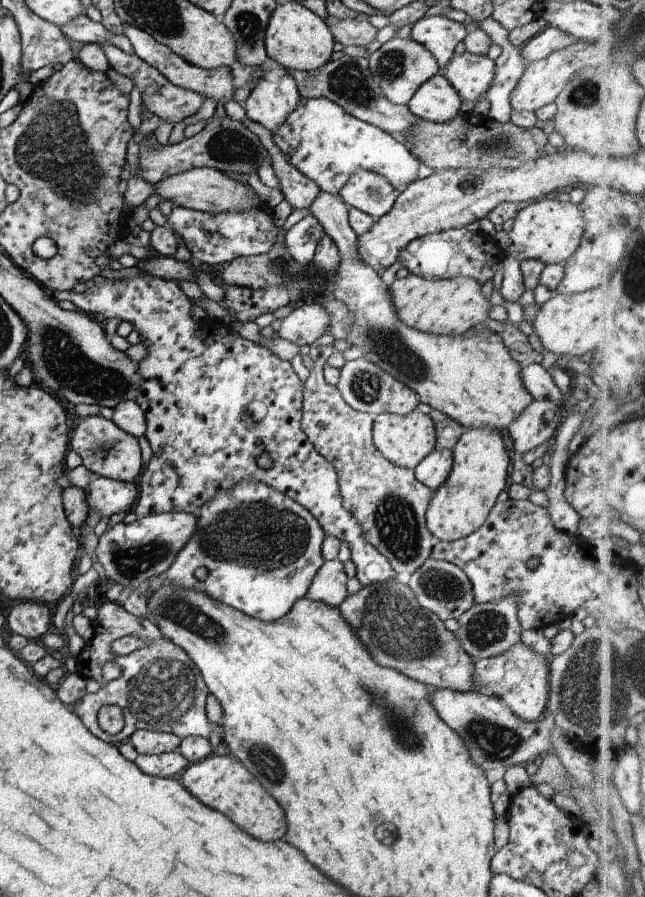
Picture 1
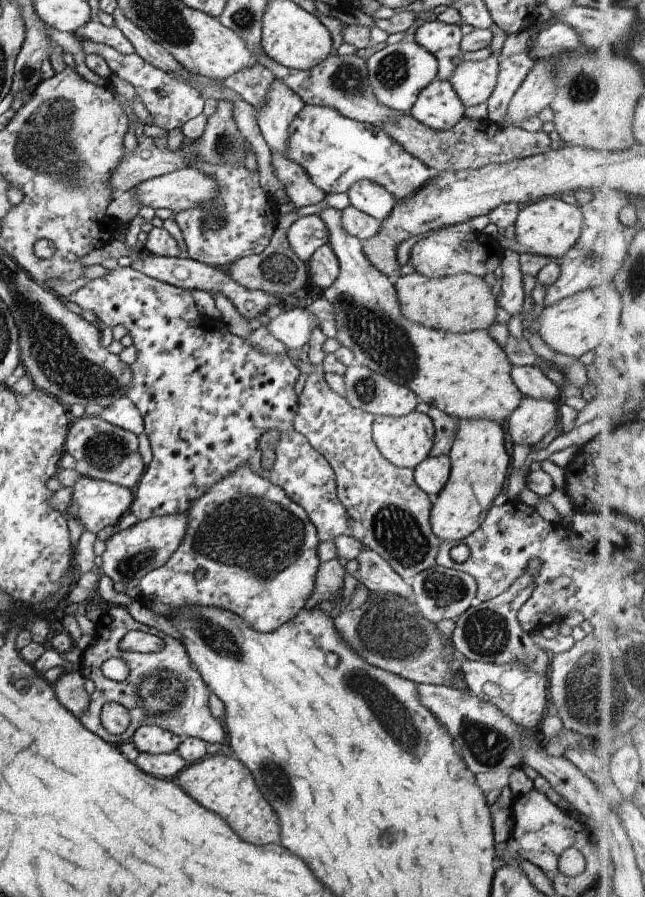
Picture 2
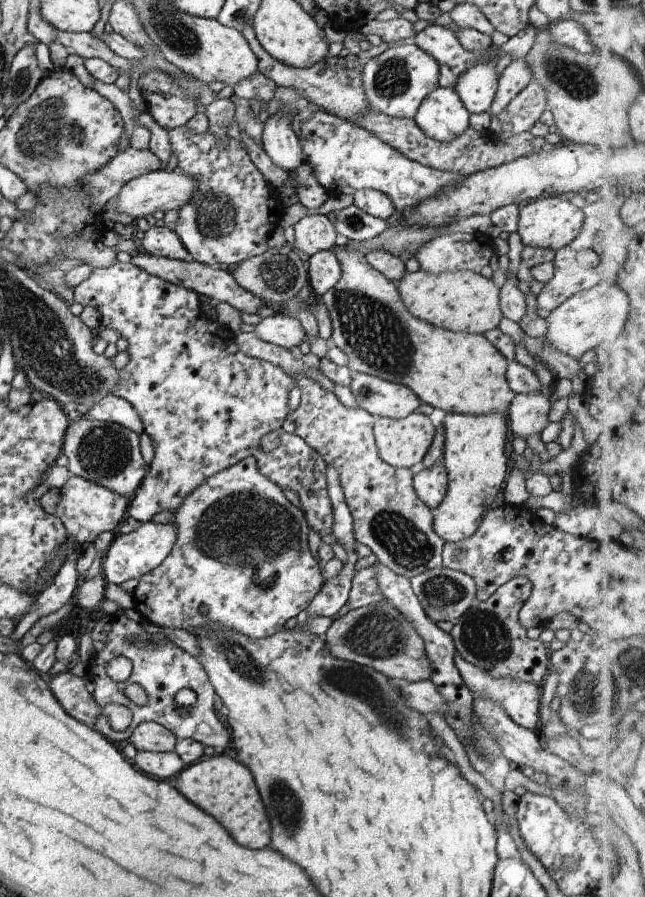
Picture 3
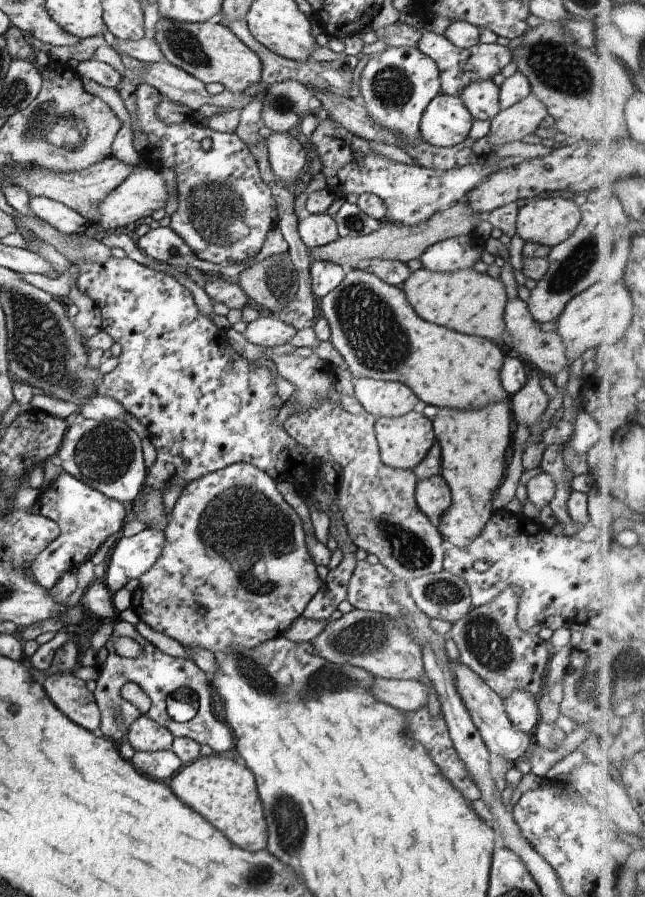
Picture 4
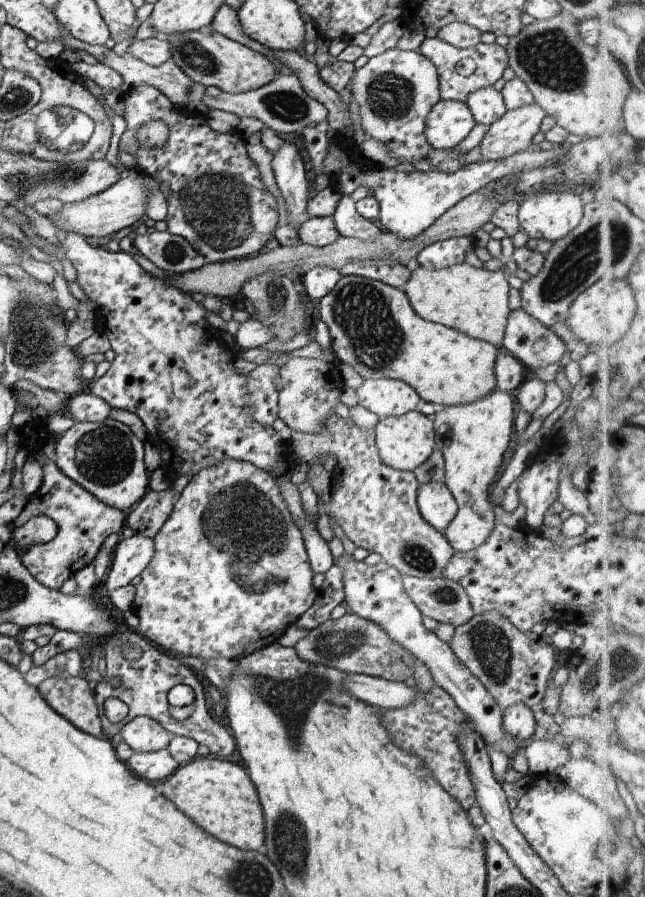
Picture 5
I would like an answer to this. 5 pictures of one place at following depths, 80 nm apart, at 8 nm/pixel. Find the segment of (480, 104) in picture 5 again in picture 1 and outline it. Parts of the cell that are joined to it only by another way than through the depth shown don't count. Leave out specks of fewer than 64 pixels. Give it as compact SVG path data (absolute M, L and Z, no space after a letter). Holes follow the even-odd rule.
M470 51L454 53L450 62L440 70L464 101L477 100L485 95L495 73L495 61Z

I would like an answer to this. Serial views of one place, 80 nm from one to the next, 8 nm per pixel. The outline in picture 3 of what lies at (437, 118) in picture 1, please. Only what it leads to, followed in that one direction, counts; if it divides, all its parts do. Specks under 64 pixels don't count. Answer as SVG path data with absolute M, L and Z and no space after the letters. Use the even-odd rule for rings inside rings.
M438 84L422 99L413 119L427 137L444 142L470 126L470 115L454 88Z

